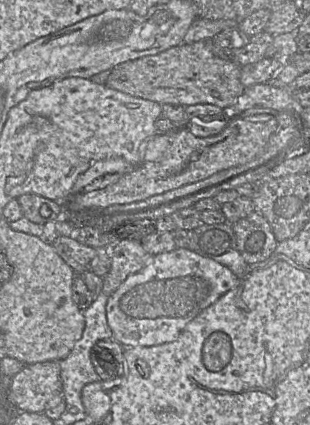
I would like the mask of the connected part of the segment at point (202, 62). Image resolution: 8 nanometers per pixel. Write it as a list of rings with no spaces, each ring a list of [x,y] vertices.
[[[212,39],[193,43],[181,43],[156,55],[144,56],[119,64],[110,71],[106,86],[146,100],[163,104],[189,106],[195,104],[212,104],[224,110],[231,110],[245,90],[240,81],[241,66],[234,60],[222,59],[213,53]]]

